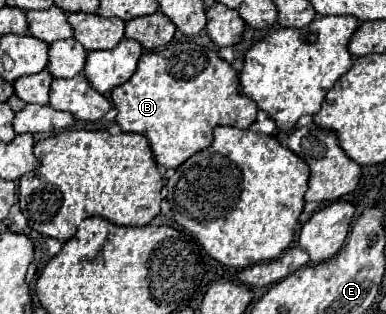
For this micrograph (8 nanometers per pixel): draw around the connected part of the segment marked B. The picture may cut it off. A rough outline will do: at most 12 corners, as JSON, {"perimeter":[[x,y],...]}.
{"perimeter":[[212,48],[144,54],[116,122],[178,168],[258,106]]}

